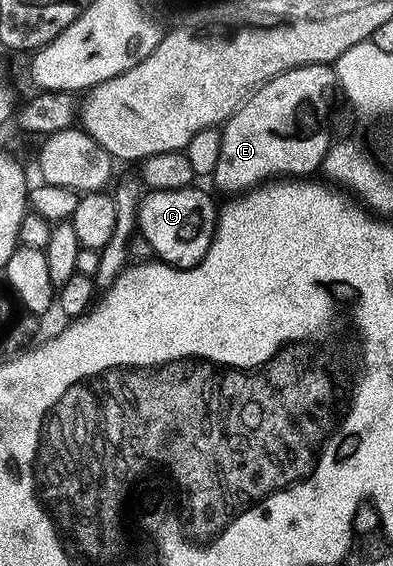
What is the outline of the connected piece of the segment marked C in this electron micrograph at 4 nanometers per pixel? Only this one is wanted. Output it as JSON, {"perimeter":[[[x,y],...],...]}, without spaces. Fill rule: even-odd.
{"perimeter":[[[196,185],[176,189],[149,190],[140,200],[140,207],[136,210],[136,226],[139,238],[148,242],[148,247],[153,251],[159,262],[167,263],[169,267],[183,269],[196,267],[206,257],[216,232],[218,218],[218,203],[215,203],[204,191],[199,191]]]}

